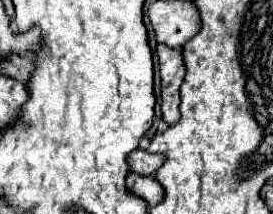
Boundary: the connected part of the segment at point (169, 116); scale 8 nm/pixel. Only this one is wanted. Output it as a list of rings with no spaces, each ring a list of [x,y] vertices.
[[[158,44],[158,64],[162,78],[162,116],[168,126],[180,120],[180,86],[186,76],[186,68],[182,62],[180,50],[166,48]]]

